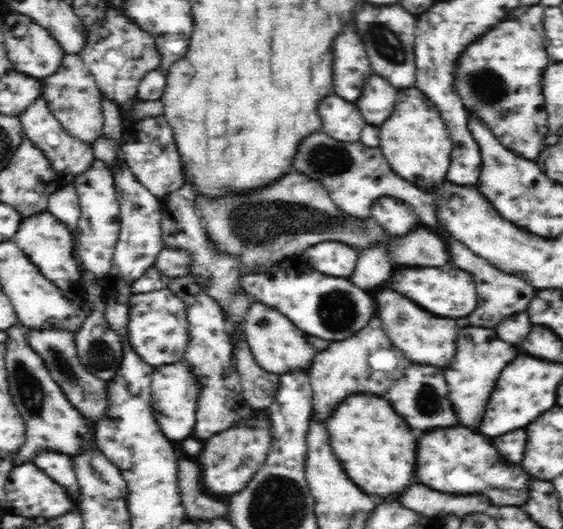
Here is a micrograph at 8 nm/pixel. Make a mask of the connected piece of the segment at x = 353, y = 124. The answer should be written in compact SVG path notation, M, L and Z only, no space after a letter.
M336 95L324 97L324 105L320 105L320 119L324 123L321 132L340 142L359 141L368 123L354 103Z

